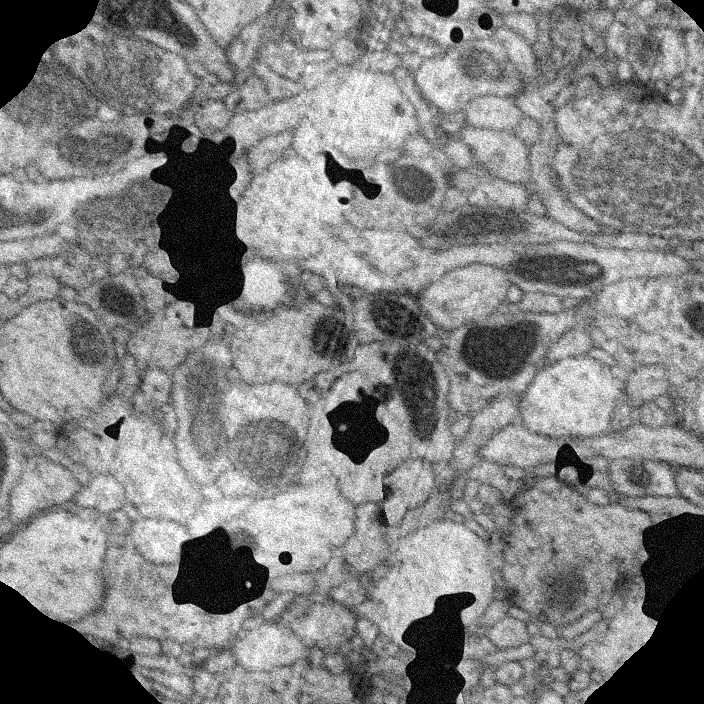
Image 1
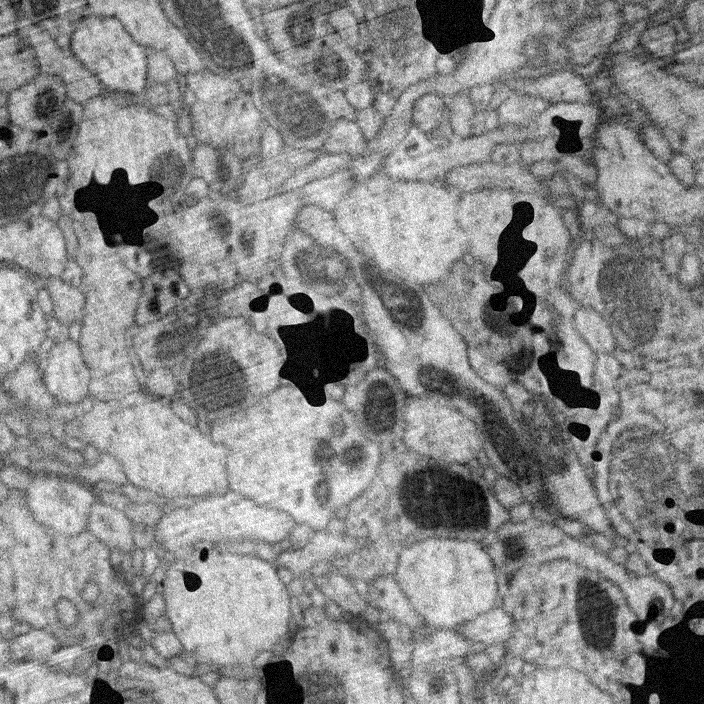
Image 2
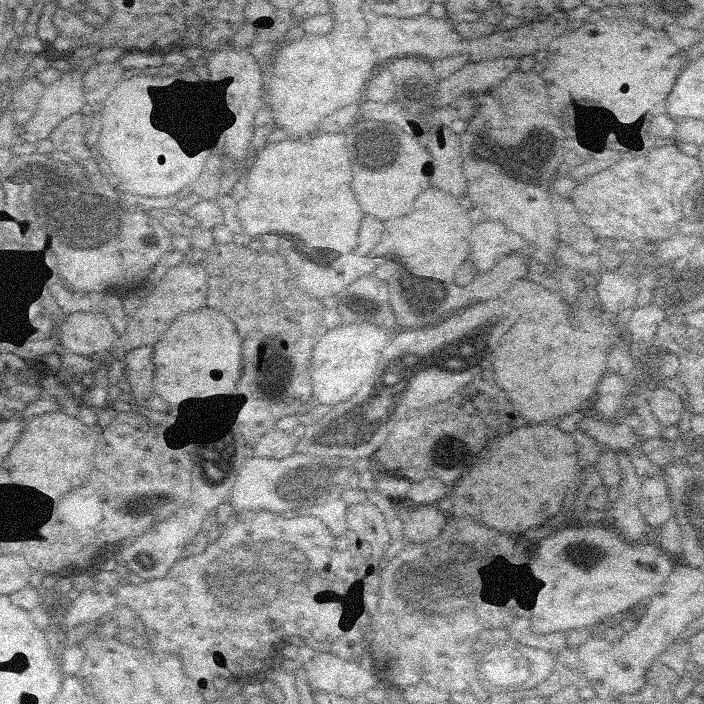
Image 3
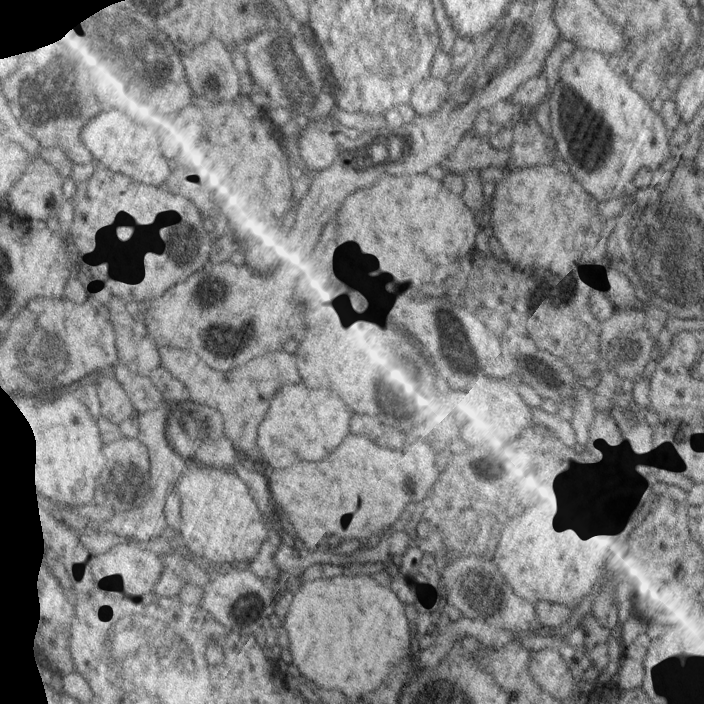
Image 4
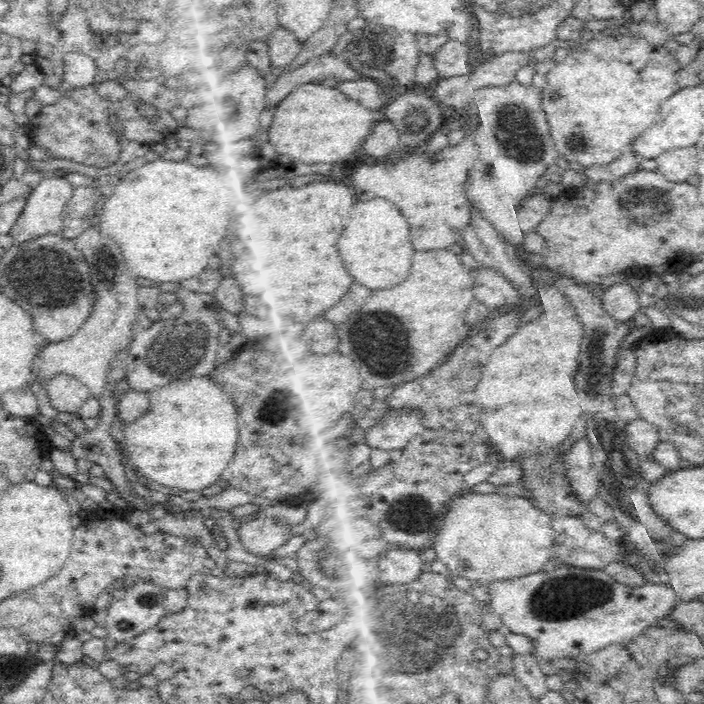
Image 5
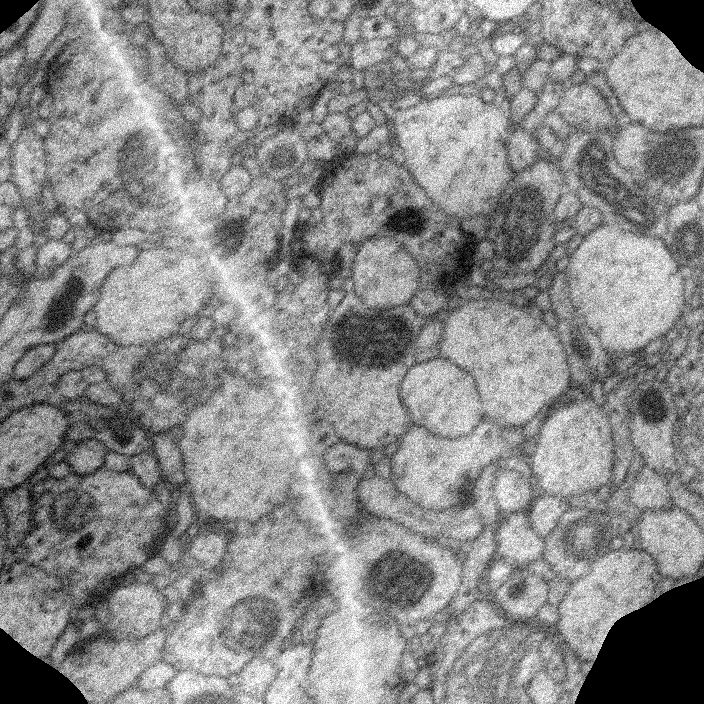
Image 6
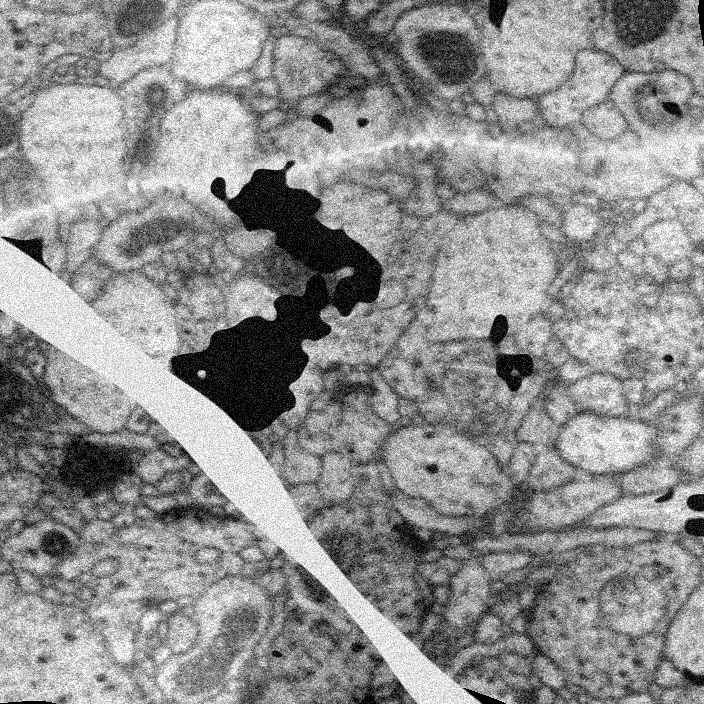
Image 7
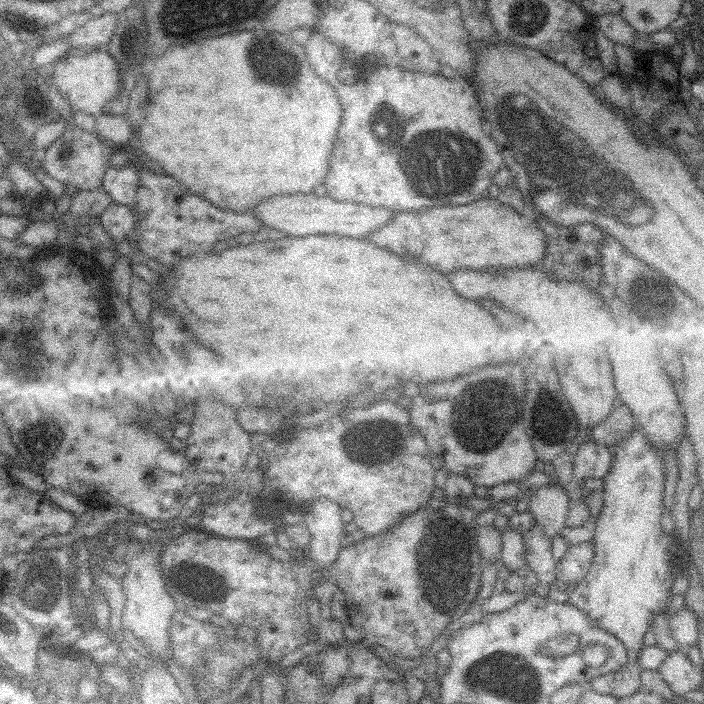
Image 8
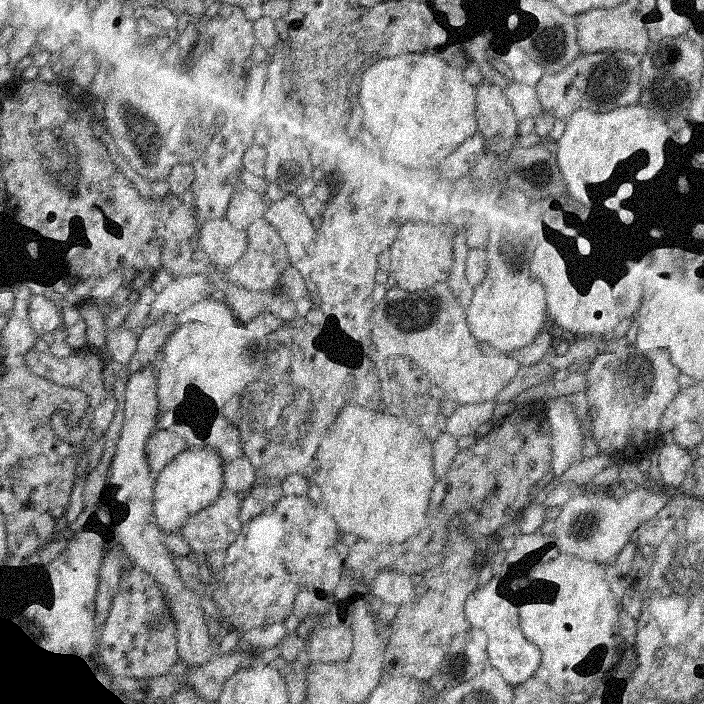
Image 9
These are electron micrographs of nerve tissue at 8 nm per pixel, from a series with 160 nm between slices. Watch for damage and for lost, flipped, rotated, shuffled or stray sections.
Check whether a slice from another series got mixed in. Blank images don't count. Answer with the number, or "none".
8

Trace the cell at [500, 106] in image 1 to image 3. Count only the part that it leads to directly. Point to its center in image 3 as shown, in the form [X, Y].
[427, 523]

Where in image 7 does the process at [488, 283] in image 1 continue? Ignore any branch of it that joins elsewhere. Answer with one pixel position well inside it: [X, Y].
[252, 306]

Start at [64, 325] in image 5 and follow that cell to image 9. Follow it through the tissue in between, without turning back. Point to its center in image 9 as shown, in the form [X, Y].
[624, 28]

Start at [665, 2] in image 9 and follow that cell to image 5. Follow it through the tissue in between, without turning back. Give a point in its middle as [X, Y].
[43, 215]

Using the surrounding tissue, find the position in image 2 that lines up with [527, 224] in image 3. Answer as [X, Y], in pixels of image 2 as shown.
[274, 226]

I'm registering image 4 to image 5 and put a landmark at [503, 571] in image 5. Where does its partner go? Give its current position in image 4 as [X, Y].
[574, 201]

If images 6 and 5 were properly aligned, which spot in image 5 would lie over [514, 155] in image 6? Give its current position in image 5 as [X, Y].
[151, 390]

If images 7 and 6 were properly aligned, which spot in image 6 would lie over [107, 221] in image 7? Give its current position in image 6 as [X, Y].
[553, 229]

